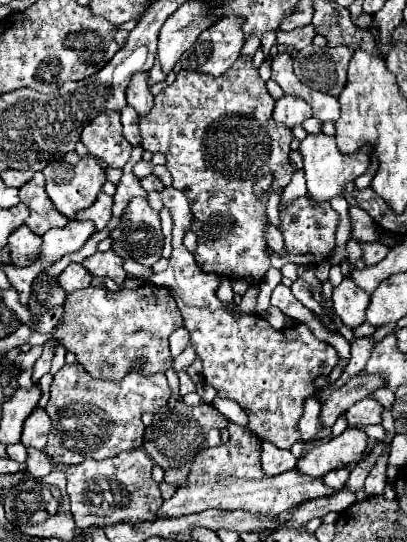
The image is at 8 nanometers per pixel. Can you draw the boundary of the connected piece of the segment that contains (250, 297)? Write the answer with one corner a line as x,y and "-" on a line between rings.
258,285
250,287
250,289
244,293
242,303
236,307
236,311
238,311
238,313
252,313
252,311
256,309
256,297
258,297
258,293
260,293
260,287
258,287

